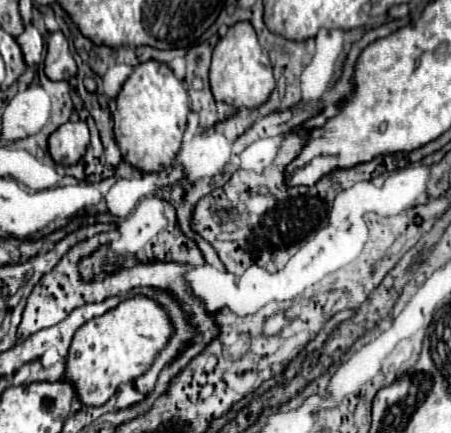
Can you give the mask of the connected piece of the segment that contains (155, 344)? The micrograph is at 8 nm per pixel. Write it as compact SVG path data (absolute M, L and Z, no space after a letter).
M143 296L125 300L107 314L85 322L75 332L61 380L75 388L75 398L83 406L103 406L115 394L119 384L133 382L151 366L171 332L173 328L169 326L167 312L153 300Z

